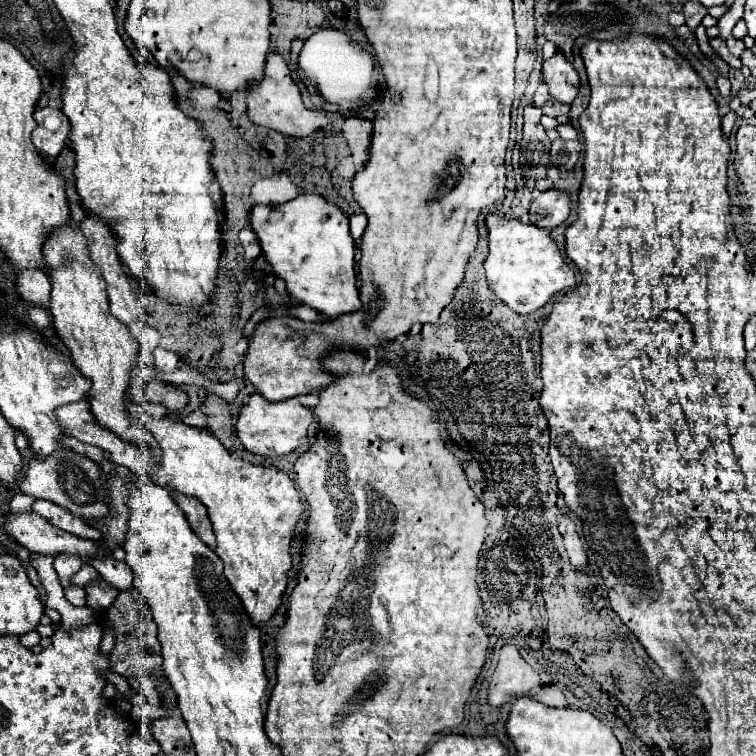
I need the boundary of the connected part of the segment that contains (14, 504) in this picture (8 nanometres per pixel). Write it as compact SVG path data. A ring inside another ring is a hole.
M17 490L11 498L11 512L29 512L31 510L31 502L35 498L29 494L23 494L21 490Z

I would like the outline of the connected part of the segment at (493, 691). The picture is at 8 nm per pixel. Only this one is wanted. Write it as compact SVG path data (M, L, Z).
M505 644L499 652L499 664L489 686L489 704L503 706L539 684L539 674L521 658L513 644Z

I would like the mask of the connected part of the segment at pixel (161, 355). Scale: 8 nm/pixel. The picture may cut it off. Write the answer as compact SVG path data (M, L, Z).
M157 346L153 350L153 356L155 356L155 368L159 368L163 372L175 372L179 368L179 356L171 350Z

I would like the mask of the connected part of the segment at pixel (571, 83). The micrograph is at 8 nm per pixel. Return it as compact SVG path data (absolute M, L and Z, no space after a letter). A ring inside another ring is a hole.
M561 52L543 62L543 80L549 86L549 94L559 102L571 104L579 92L579 74Z

